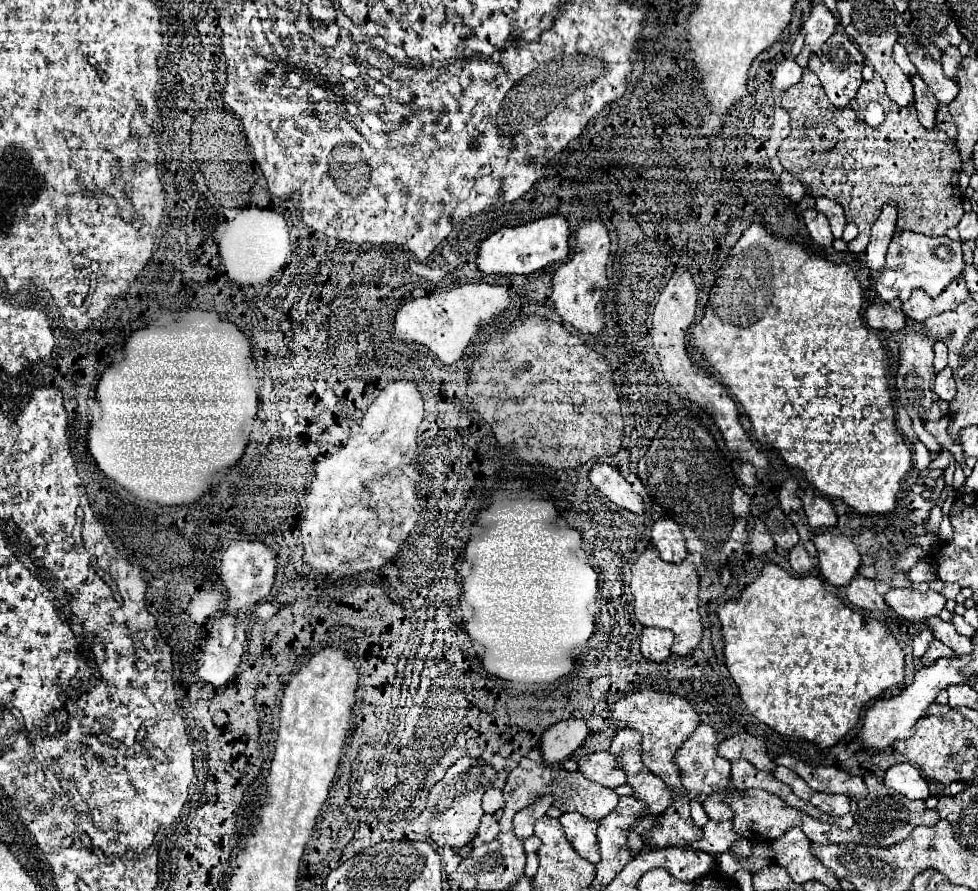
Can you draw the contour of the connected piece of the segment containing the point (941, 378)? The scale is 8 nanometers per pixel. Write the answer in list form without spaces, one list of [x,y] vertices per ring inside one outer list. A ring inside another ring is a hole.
[[[950,367],[942,369],[940,373],[936,373],[932,387],[934,387],[934,391],[938,393],[938,397],[942,401],[952,401],[954,399],[954,395],[956,395],[956,383],[954,383]]]

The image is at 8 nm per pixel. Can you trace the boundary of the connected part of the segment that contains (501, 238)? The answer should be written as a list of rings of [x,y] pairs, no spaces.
[[[550,215],[532,223],[518,227],[504,227],[482,241],[478,249],[478,269],[482,273],[502,273],[502,275],[528,275],[544,269],[552,263],[562,263],[568,259],[568,237],[570,225],[562,215]]]

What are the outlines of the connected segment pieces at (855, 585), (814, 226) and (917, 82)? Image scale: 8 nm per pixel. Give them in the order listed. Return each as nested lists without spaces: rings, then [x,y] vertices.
[[[858,575],[848,587],[846,587],[846,597],[852,605],[866,609],[866,611],[884,611],[888,605],[882,595],[876,593],[874,581]]]
[[[808,209],[804,213],[804,221],[806,221],[808,233],[810,233],[810,237],[816,245],[827,248],[832,245],[834,237],[832,237],[832,231],[830,231],[828,217],[824,213],[818,213],[816,209]]]
[[[912,75],[910,81],[914,85],[914,95],[916,95],[914,97],[914,105],[916,105],[916,111],[918,111],[918,119],[920,119],[922,127],[934,129],[938,99],[934,97],[934,93],[930,91],[930,87],[926,87],[926,83],[918,75]]]

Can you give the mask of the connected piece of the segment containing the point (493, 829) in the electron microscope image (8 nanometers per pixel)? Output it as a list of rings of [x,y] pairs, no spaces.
[[[484,815],[482,823],[478,827],[478,839],[486,843],[486,841],[496,839],[496,835],[498,835],[498,823],[496,823],[496,819],[492,815]]]

